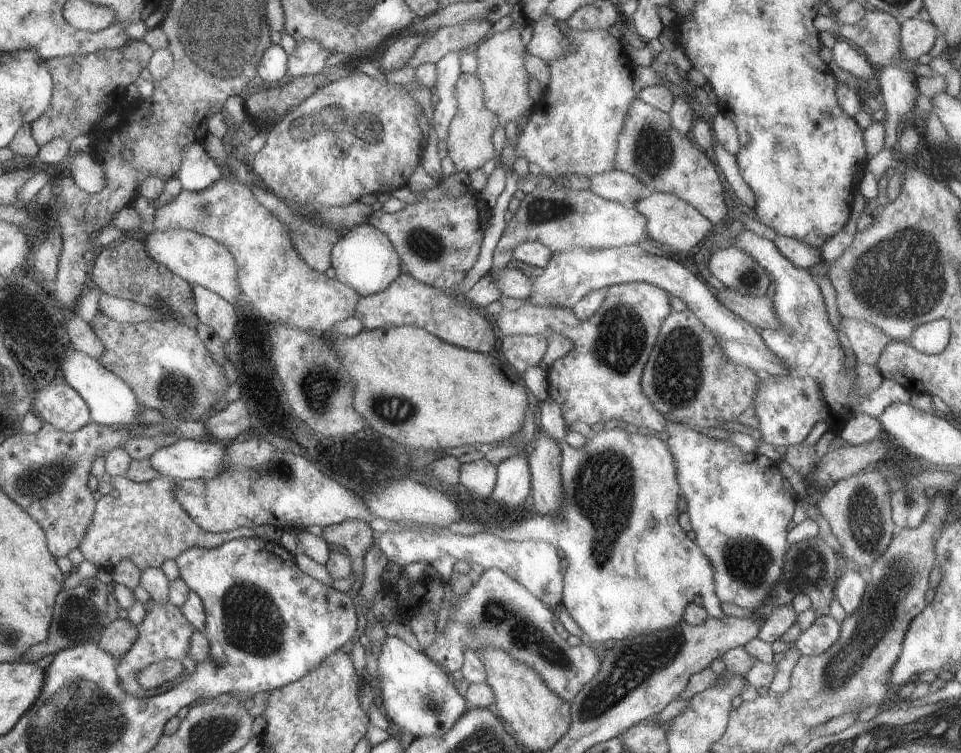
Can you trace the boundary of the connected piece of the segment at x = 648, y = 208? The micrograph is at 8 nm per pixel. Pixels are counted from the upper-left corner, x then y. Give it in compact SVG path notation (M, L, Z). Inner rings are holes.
M654 192L648 198L633 203L632 206L646 217L647 236L655 240L658 245L669 248L677 255L690 253L692 248L712 230L713 224L707 218L704 218L696 208L675 194Z

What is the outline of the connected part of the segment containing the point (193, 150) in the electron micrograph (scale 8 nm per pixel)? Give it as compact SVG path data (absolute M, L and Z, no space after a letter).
M194 141L183 150L177 177L187 191L200 192L221 178L220 170L217 160L204 147L204 142Z

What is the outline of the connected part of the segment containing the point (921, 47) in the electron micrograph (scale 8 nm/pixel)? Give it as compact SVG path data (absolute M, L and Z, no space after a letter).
M919 17L901 20L900 48L906 61L918 61L936 42L935 26Z

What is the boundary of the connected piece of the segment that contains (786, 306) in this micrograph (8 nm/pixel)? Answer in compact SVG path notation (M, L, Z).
M743 231L732 240L732 246L747 252L770 275L776 285L776 293L773 297L775 313L778 315L781 326L774 329L762 329L761 337L765 345L787 366L786 375L768 375L760 379L755 395L755 413L759 418L759 430L764 436L765 442L779 445L797 445L804 443L812 428L819 420L826 420L829 429L834 433L840 432L845 422L857 414L879 417L887 406L893 402L909 404L911 394L908 389L898 383L885 380L872 394L865 399L859 399L855 403L851 400L855 375L855 366L848 372L844 372L845 353L838 340L838 332L828 319L828 312L824 304L824 298L820 292L820 286L814 275L807 269L798 268L787 258L784 258L776 248L773 241L766 240L755 235L752 231Z

